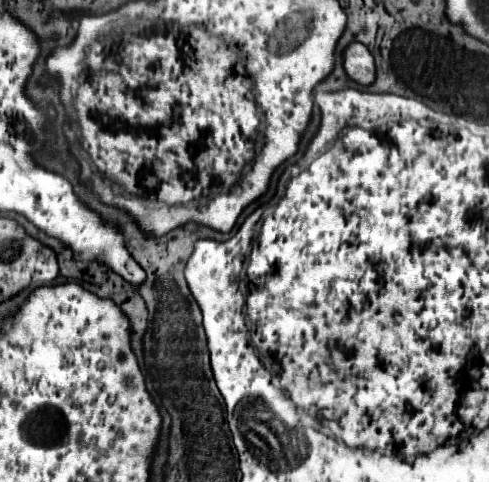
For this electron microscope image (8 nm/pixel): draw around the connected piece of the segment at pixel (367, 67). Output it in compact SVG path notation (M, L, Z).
M358 42L348 44L342 54L342 66L354 82L364 84L364 86L374 82L374 76L376 76L374 58L364 44L358 44Z

